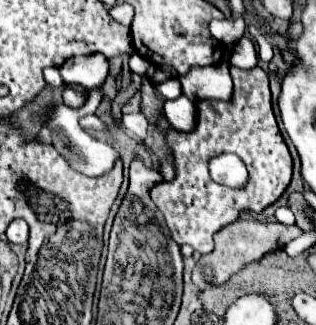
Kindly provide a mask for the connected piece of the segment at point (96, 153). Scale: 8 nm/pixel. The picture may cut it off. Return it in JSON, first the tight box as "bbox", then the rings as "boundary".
{"bbox":[42,90,120,177],"boundary":[[[92,90],[90,92],[82,109],[70,109],[70,107],[66,107],[62,103],[52,101],[50,107],[48,107],[48,111],[46,111],[46,119],[42,121],[42,125],[48,127],[50,133],[52,133],[52,145],[56,147],[56,151],[60,151],[60,155],[64,155],[64,159],[68,159],[68,163],[72,165],[72,169],[76,169],[76,171],[80,171],[82,175],[88,175],[88,177],[100,177],[100,175],[108,173],[114,167],[116,159],[120,159],[118,151],[112,145],[108,145],[104,141],[98,141],[96,137],[88,135],[78,125],[78,121],[76,121],[82,115],[95,113],[101,101],[102,94],[98,90]]]}

